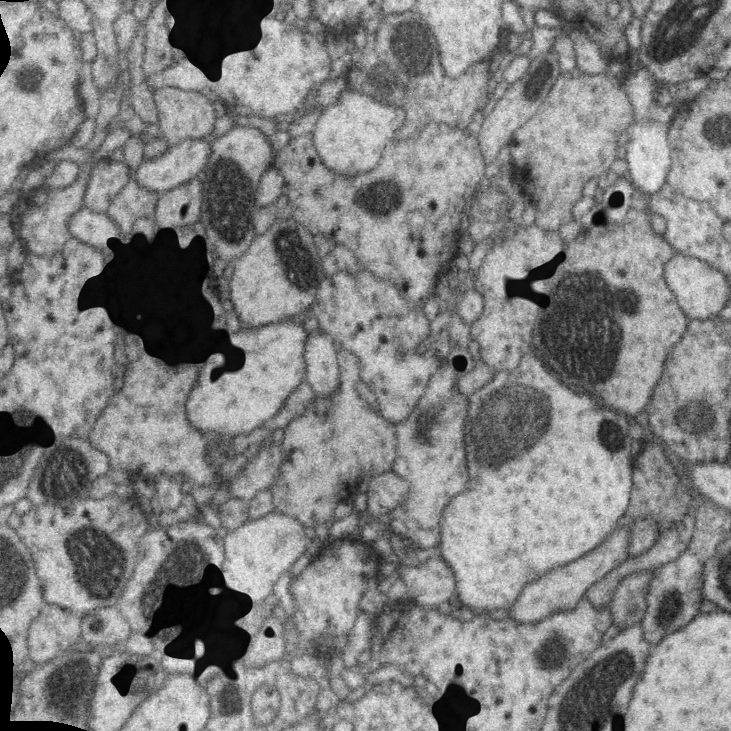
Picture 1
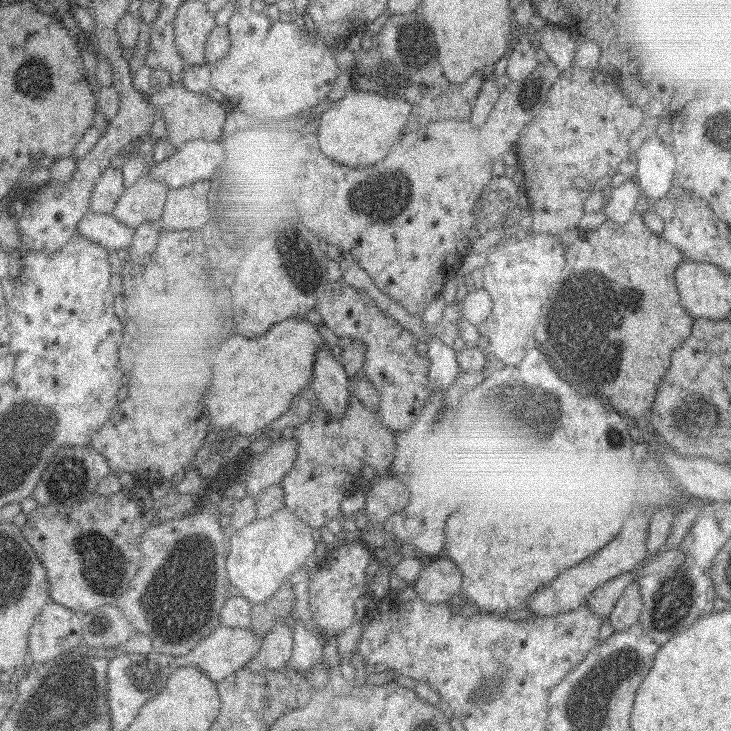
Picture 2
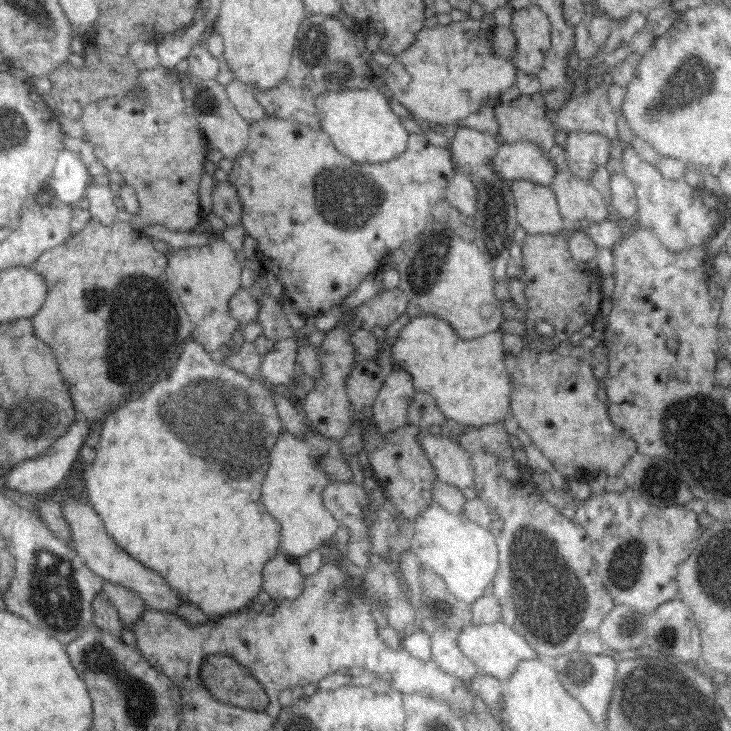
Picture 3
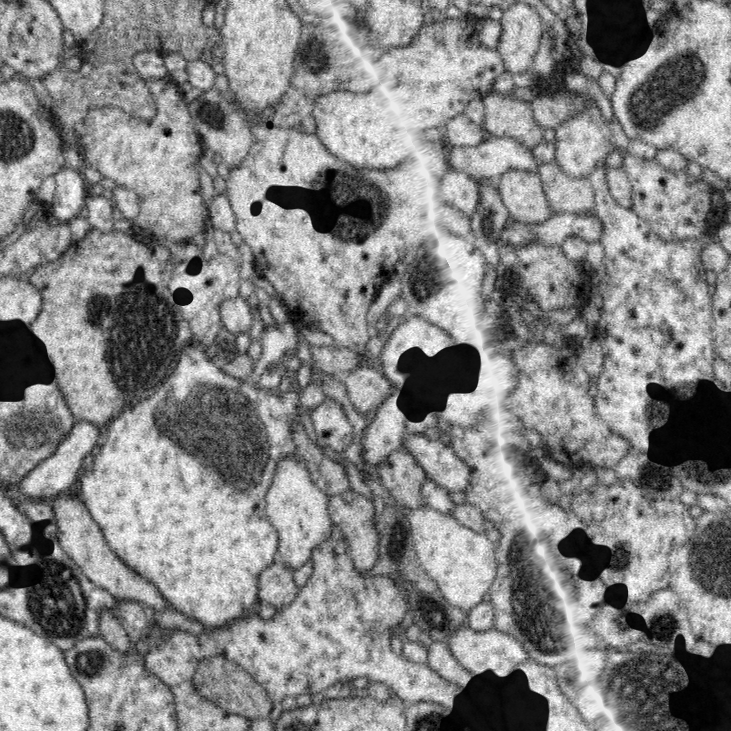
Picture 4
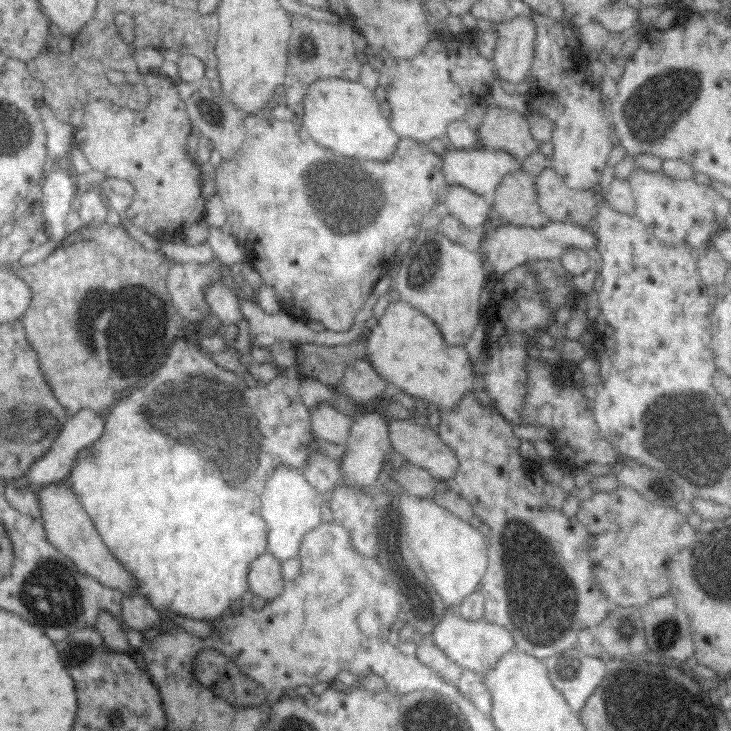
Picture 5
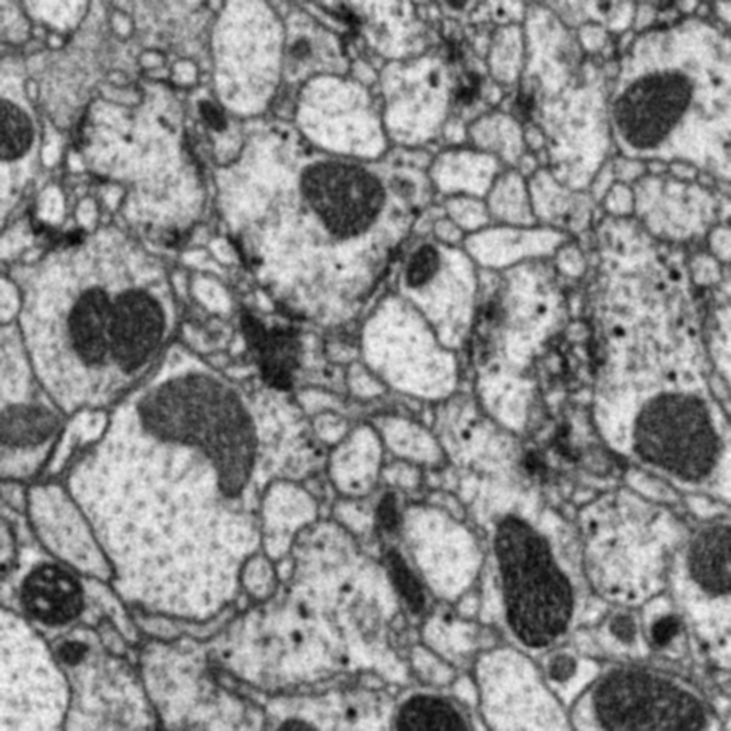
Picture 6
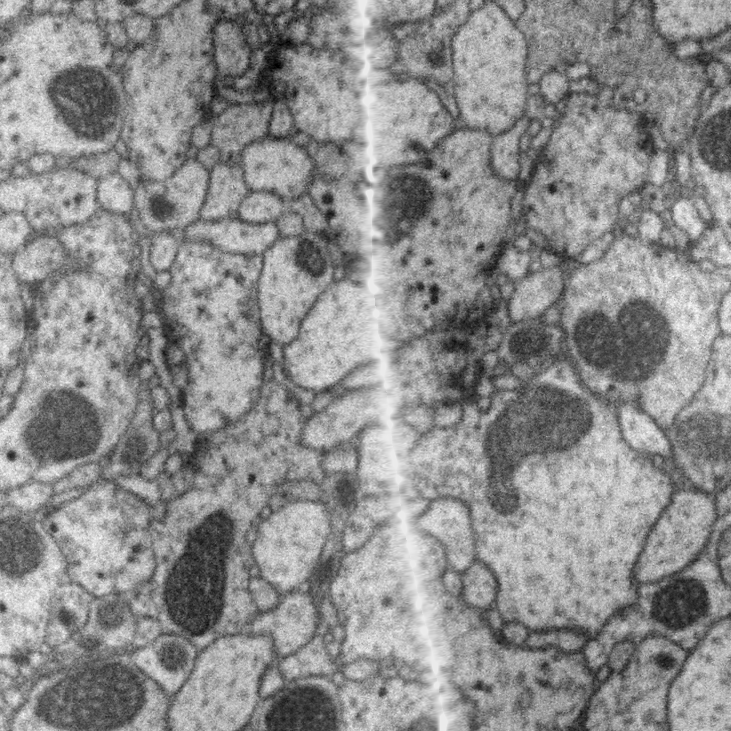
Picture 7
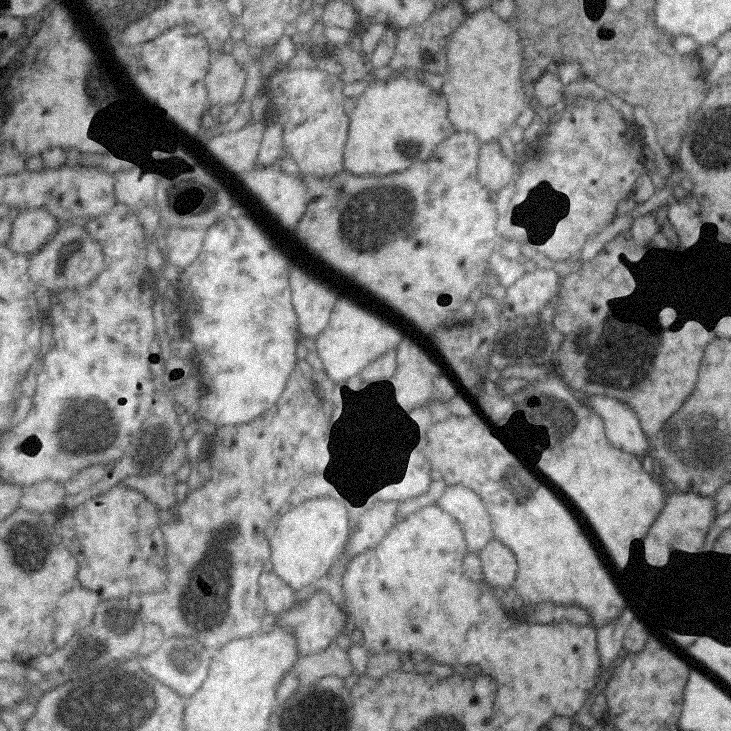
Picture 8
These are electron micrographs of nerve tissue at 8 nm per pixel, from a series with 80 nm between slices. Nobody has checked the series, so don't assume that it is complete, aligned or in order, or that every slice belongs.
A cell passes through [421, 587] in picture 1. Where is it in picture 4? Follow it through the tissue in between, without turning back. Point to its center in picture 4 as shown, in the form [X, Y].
[276, 588]

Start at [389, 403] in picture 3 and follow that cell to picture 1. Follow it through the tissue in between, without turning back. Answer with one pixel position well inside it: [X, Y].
[321, 373]

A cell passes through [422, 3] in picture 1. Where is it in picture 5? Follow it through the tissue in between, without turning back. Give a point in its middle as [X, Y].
[252, 54]

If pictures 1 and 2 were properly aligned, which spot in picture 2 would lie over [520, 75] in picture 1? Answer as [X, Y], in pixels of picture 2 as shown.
[520, 75]

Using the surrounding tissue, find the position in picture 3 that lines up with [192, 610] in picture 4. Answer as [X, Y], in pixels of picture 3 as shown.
[189, 602]

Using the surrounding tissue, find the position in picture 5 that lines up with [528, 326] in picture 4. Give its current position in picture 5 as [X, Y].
[532, 334]

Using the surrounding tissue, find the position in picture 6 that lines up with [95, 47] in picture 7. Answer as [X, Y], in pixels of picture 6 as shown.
[634, 56]

